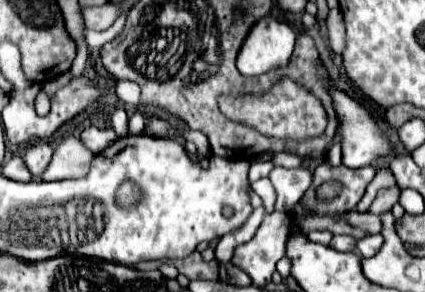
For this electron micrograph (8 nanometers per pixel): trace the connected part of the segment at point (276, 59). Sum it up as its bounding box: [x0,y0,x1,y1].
[237,16,295,76]

